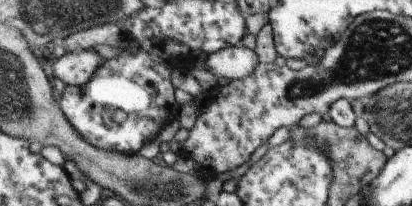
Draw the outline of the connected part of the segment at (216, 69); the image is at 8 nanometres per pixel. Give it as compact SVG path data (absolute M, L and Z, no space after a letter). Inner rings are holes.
M240 43L213 53L207 59L207 69L217 77L239 80L253 75L260 63L259 55Z

